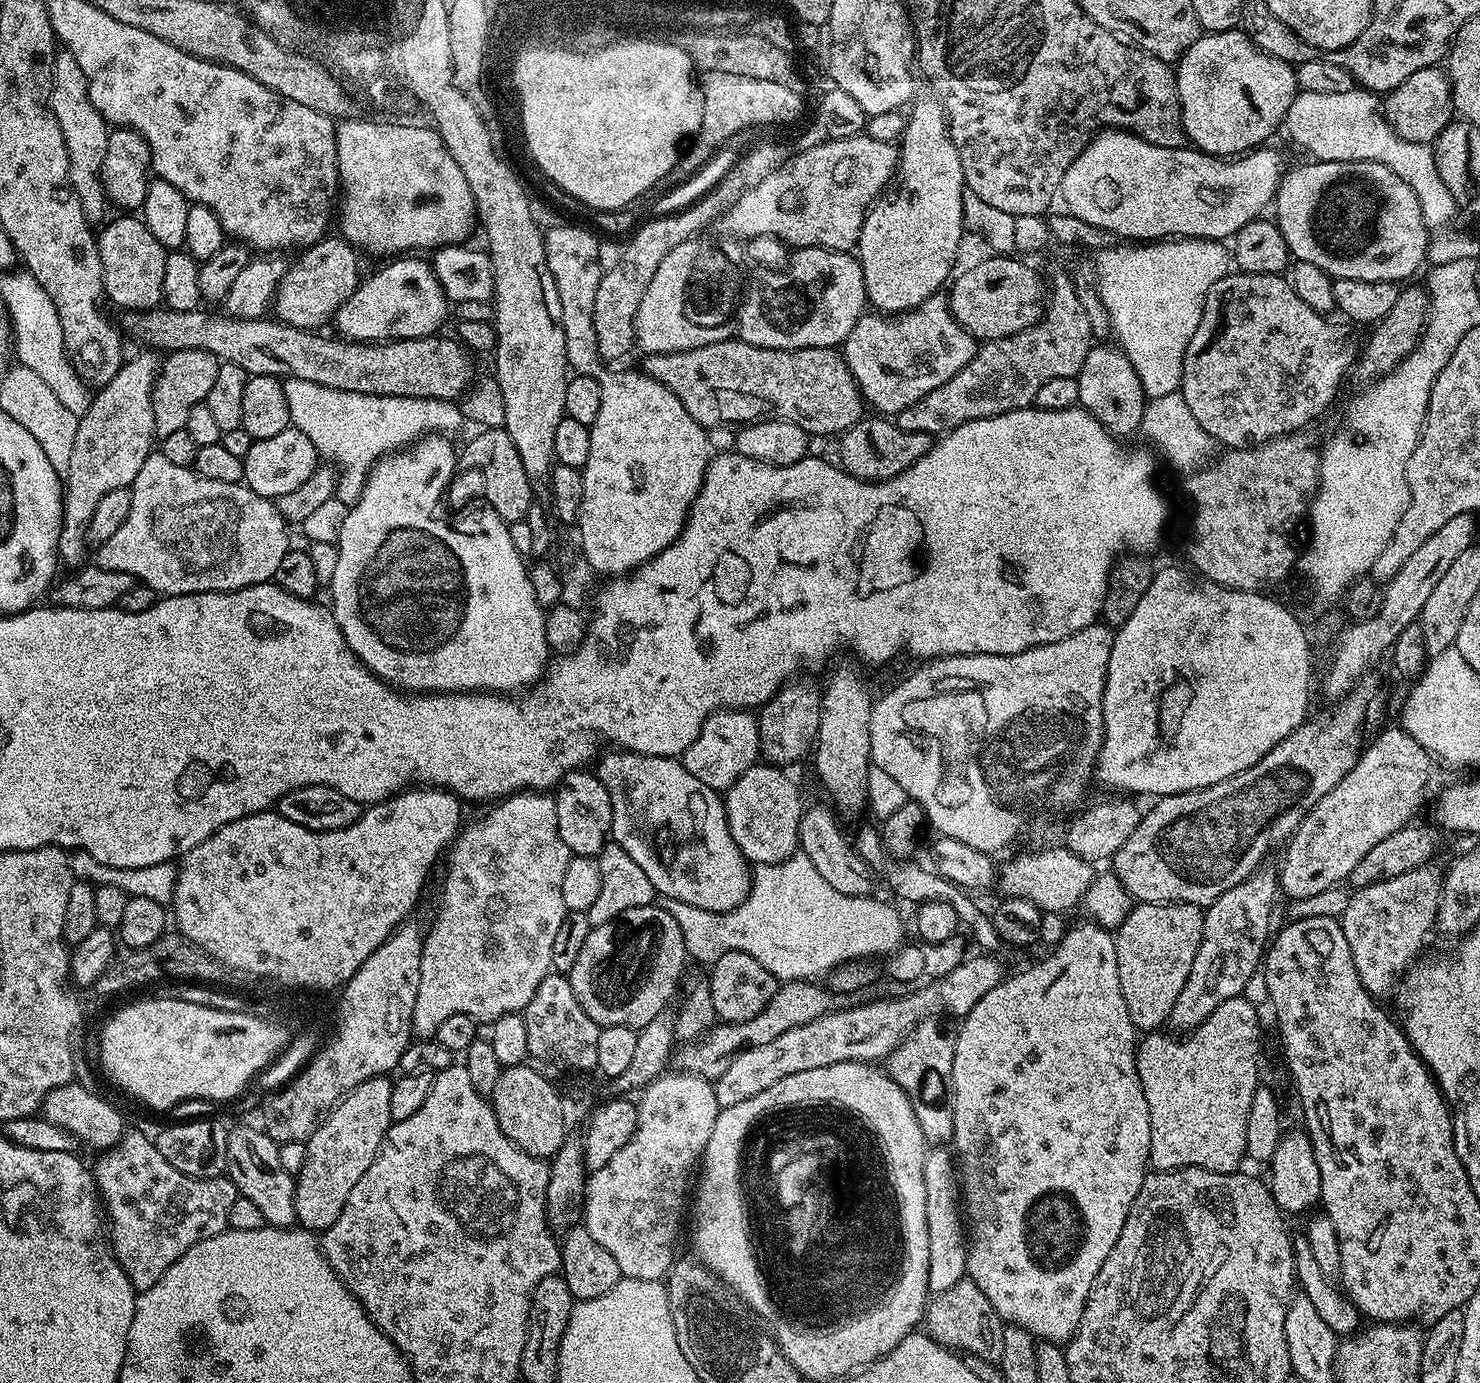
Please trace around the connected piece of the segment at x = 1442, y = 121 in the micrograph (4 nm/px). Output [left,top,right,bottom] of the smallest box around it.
[1382,66,1454,145]

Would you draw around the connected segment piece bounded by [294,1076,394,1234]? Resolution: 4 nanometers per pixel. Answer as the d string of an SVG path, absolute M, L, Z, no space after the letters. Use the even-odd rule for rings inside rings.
M375 1076L374 1078L366 1078L366 1082L358 1082L358 1086L354 1086L354 1090L350 1090L350 1094L346 1094L329 1112L328 1117L321 1122L314 1130L314 1134L309 1136L306 1143L306 1162L302 1162L302 1170L295 1176L296 1193L294 1194L294 1210L296 1211L296 1224L299 1227L313 1233L322 1234L330 1226L334 1226L334 1222L338 1222L338 1214L342 1214L342 1206L346 1206L346 1198L350 1198L350 1190L354 1190L358 1178L362 1178L362 1174L366 1174L366 1170L370 1170L370 1166L374 1162L374 1158L380 1152L380 1147L384 1145L384 1135L388 1129L392 1127L393 1120L390 1118L390 1090L392 1089L392 1080L388 1076Z

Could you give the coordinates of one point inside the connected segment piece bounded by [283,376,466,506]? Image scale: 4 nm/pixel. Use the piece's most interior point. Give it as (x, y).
(351, 431)

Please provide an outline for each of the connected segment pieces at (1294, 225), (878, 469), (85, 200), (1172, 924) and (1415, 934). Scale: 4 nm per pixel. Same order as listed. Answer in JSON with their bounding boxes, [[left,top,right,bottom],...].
[[1274,159,1428,282],[839,414,934,482],[51,50,110,225],[1115,902,1204,1033],[1339,866,1441,998]]

